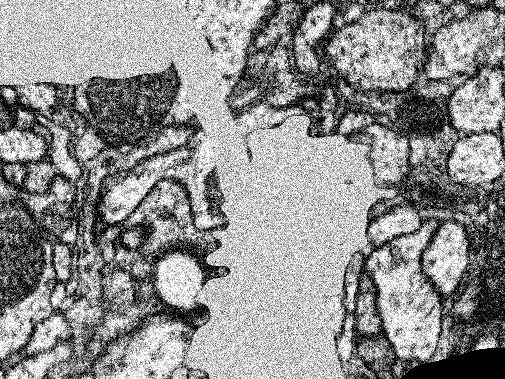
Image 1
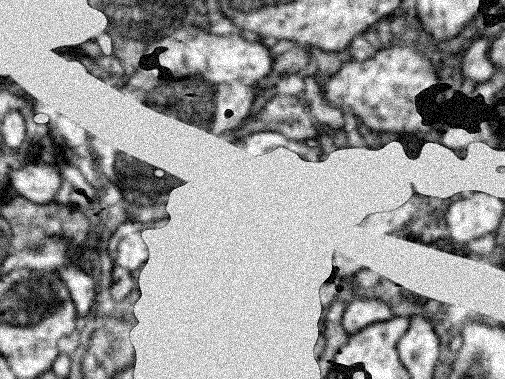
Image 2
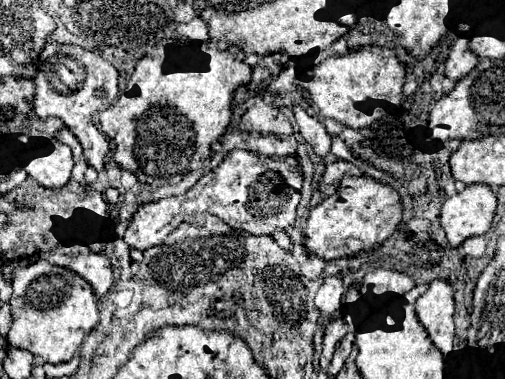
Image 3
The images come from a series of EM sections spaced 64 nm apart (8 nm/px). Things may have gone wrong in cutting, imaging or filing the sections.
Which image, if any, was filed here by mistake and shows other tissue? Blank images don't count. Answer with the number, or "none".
none

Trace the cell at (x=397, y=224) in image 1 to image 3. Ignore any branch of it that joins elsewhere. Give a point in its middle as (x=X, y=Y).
(x=380, y=285)

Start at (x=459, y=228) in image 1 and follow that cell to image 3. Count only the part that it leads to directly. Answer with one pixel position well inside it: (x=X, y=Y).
(x=435, y=309)

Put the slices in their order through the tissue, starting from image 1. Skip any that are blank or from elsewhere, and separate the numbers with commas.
1, 2, 3

